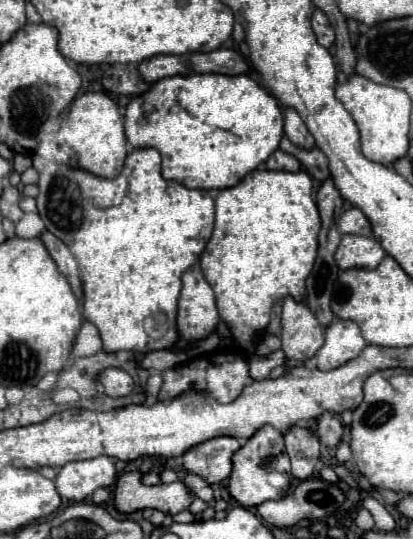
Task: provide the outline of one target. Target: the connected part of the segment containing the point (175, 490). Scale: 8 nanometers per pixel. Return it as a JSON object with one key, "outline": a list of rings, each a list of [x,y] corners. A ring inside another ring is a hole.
{"outline":[[[123,473],[115,485],[115,509],[119,513],[135,513],[141,509],[159,509],[165,515],[175,515],[193,501],[185,483],[143,485],[137,473]]]}

